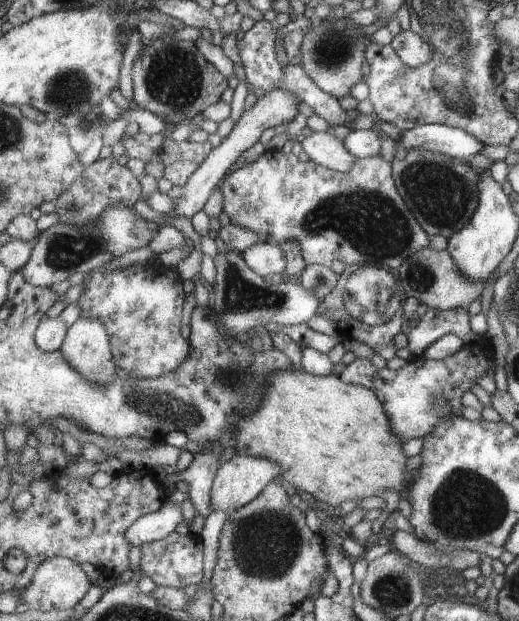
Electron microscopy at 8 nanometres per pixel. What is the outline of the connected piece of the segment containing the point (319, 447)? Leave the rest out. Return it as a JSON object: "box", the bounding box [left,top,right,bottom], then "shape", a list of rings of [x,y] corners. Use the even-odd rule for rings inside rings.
{"box":[231,365,415,508],"shape":[[[296,365],[289,368],[289,370],[274,371],[269,376],[267,386],[265,399],[262,401],[261,407],[257,411],[242,417],[239,420],[240,423],[237,424],[237,433],[235,438],[232,438],[233,442],[231,443],[235,451],[234,454],[264,457],[278,463],[283,470],[285,484],[291,489],[297,490],[300,494],[310,494],[317,500],[319,505],[328,502],[328,504],[338,508],[346,500],[356,501],[358,498],[366,498],[367,496],[381,496],[386,490],[394,490],[400,496],[407,497],[407,493],[411,490],[412,476],[415,472],[408,471],[409,458],[402,450],[404,443],[394,432],[385,404],[381,401],[381,397],[377,395],[377,392],[362,385],[347,383],[342,380],[341,376],[336,376],[333,373],[331,375],[317,375],[308,372],[306,369],[298,368]]]}

